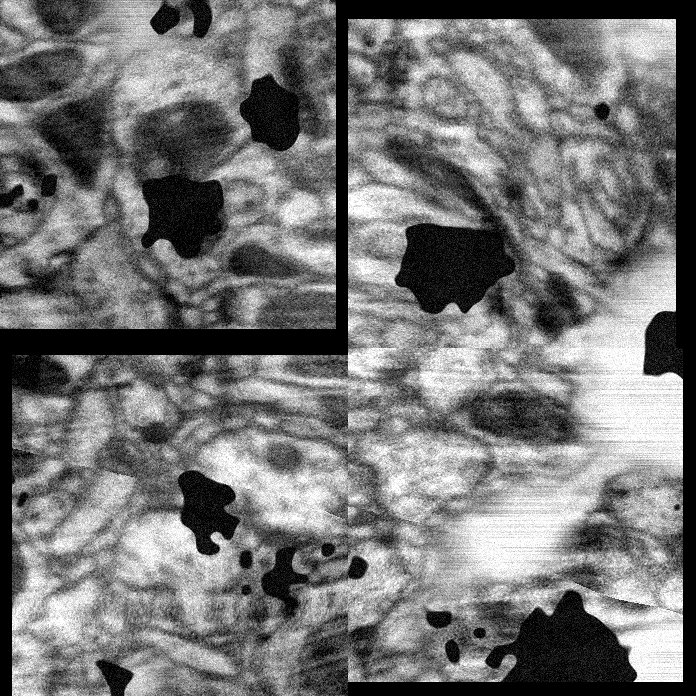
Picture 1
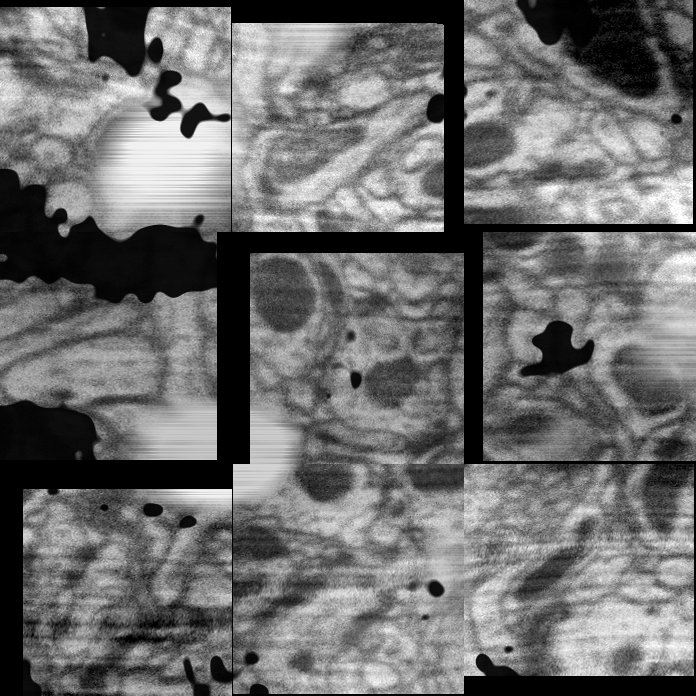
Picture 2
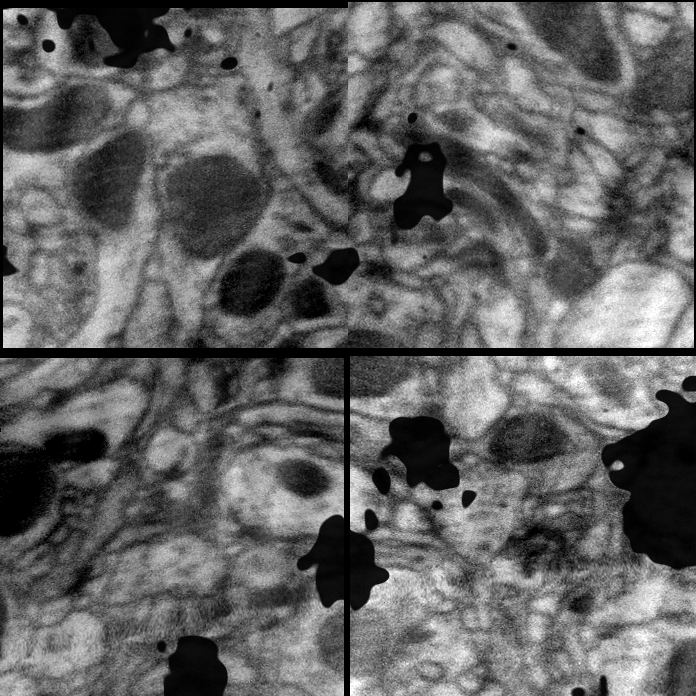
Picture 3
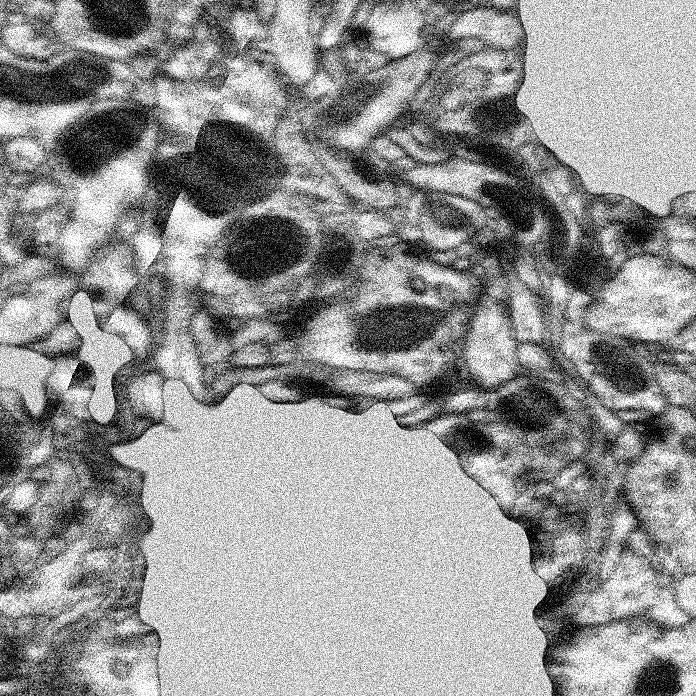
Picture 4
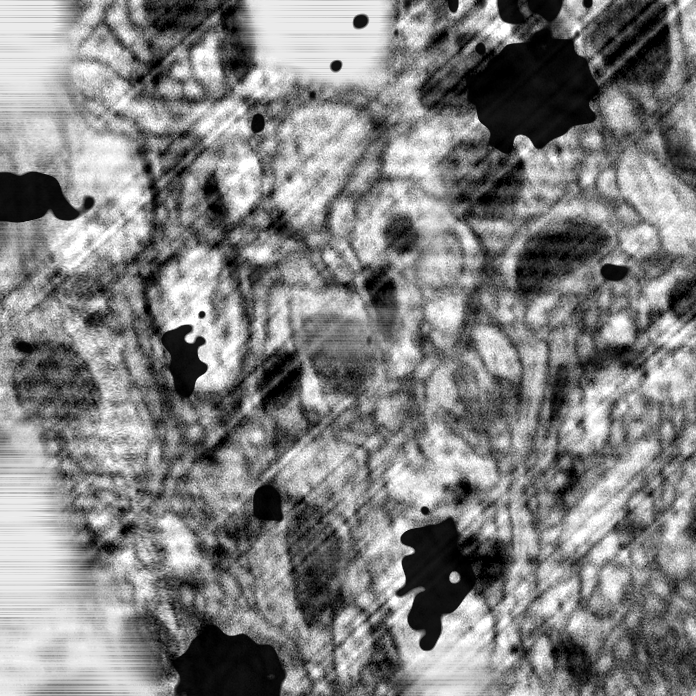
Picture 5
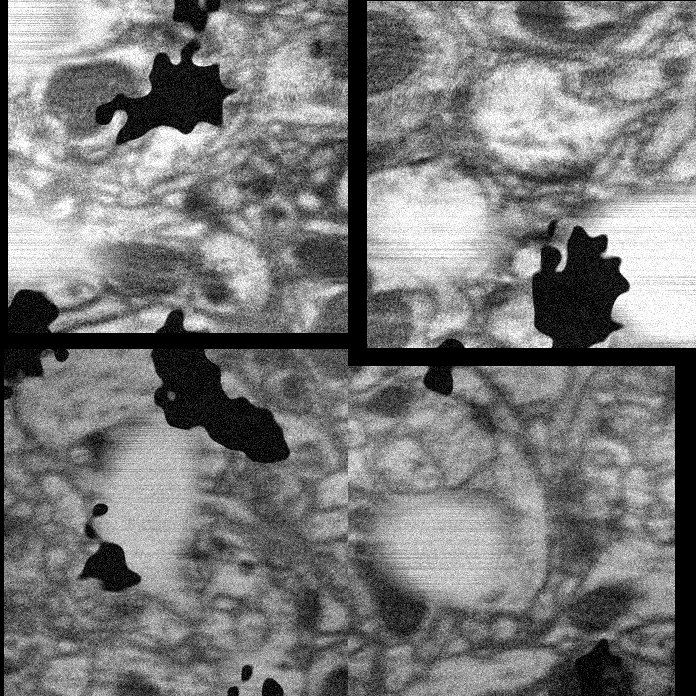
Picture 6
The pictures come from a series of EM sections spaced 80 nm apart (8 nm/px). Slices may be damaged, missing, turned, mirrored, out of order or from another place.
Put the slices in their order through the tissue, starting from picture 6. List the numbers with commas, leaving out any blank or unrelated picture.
6, 5, 1, 3, 4, 2

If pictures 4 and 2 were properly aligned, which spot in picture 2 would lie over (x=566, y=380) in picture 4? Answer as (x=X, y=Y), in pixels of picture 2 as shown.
(x=583, y=396)

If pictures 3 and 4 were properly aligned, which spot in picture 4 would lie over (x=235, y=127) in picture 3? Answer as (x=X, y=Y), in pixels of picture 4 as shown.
(x=260, y=101)

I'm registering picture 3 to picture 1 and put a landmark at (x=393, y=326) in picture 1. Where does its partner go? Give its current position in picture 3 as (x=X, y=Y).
(x=416, y=320)

